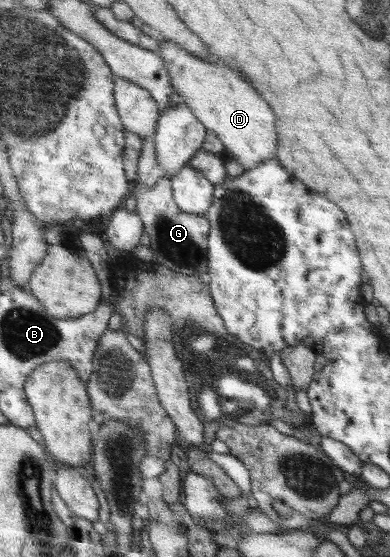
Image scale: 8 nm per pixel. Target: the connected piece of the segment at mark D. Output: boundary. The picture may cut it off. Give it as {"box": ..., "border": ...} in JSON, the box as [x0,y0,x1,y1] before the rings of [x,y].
{"box":[156,39,276,170],"border":[[[166,39],[161,41],[156,53],[163,59],[173,90],[181,95],[183,103],[194,112],[200,123],[223,141],[234,161],[249,170],[266,159],[274,159],[276,117],[238,71],[228,69],[222,61],[199,58]]]}

